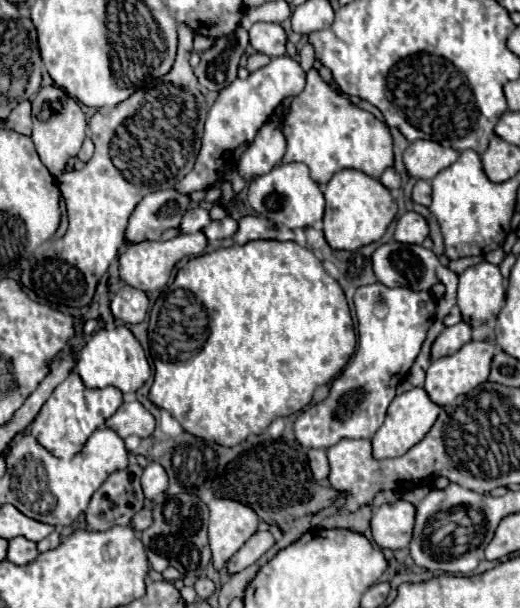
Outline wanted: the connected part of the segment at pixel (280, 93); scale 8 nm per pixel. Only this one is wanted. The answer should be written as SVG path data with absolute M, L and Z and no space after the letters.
M289 56L273 58L267 66L249 74L245 80L235 80L231 86L223 88L207 112L207 122L201 138L199 158L195 160L195 170L191 170L183 180L175 184L179 194L191 194L197 190L207 190L209 186L221 188L221 202L233 204L237 200L237 192L233 190L227 174L239 164L239 158L245 154L247 146L255 140L261 126L271 118L275 108L285 100L297 96L305 86L305 72Z

